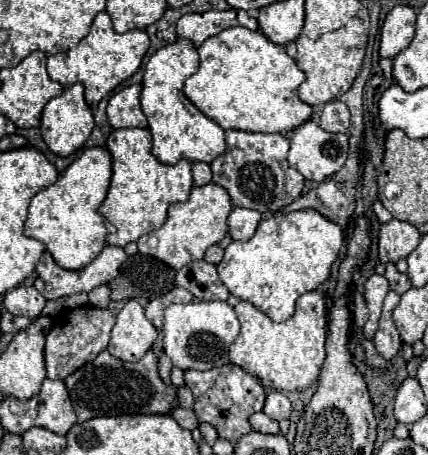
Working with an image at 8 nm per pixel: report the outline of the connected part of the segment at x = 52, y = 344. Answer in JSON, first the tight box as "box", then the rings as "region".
{"box":[44,305,116,381],"region":[[[90,305],[76,307],[72,311],[56,317],[52,321],[52,329],[46,335],[46,345],[44,345],[48,379],[64,381],[84,363],[94,361],[98,357],[98,353],[102,353],[108,347],[110,331],[112,331],[114,323],[116,323],[116,317],[110,309],[98,309],[98,307],[90,307]]]}

